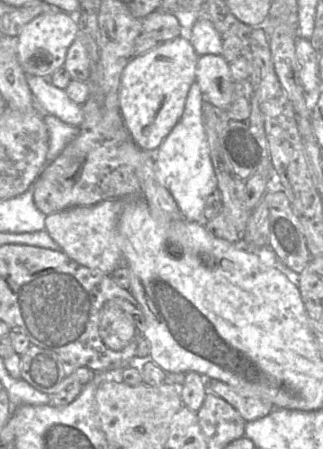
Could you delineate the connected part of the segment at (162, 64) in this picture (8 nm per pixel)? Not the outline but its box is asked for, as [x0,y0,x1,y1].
[119,37,198,154]

